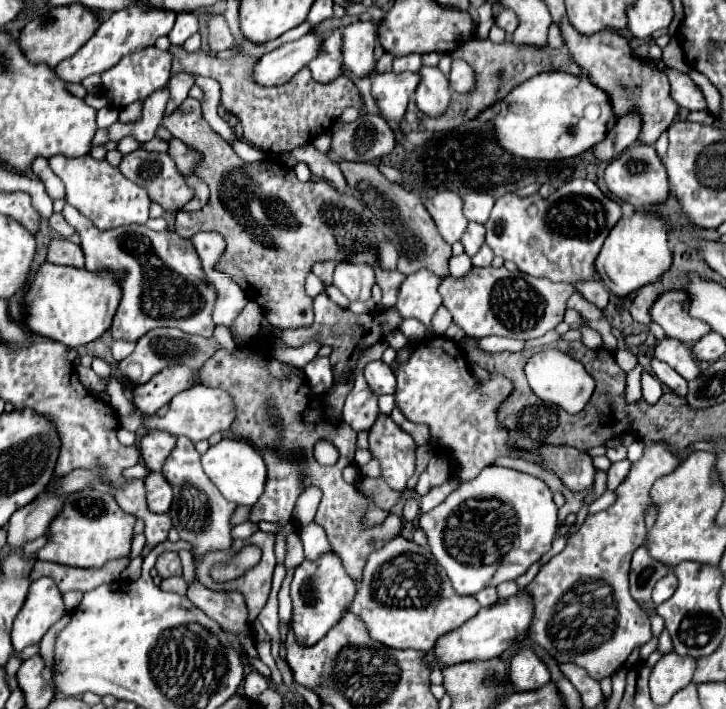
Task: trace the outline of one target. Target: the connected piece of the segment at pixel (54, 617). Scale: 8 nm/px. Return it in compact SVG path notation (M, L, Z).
M50 577L36 579L26 595L26 603L14 619L12 645L22 651L28 645L40 643L44 633L66 613L62 593Z

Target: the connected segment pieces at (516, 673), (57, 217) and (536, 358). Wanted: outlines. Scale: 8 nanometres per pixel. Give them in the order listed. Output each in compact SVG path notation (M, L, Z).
M520 649L510 663L510 683L514 691L536 691L550 681L546 665L532 649Z
M54 213L50 219L48 219L48 223L50 223L50 227L60 235L60 237L72 237L74 235L74 229L66 223L66 219L62 217L62 213Z
M544 349L534 353L526 363L526 377L532 391L540 399L562 407L568 413L578 413L580 407L584 407L594 393L594 379L586 373L584 365L580 365L580 361L572 359L568 353L560 349Z

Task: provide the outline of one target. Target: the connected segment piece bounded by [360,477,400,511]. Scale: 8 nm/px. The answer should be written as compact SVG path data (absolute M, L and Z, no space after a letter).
M364 477L360 483L360 491L364 491L366 495L372 495L372 501L376 503L376 507L380 507L384 511L390 511L400 497L400 493L390 489L382 477L378 477L378 479Z

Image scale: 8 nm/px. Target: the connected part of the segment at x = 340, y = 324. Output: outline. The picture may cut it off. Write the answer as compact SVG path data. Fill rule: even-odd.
M322 291L318 297L314 297L314 323L312 327L300 327L300 329L294 330L280 330L276 327L272 327L266 319L262 319L262 329L266 329L266 333L270 333L272 337L277 337L284 341L288 347L300 347L308 341L320 341L322 345L330 345L334 347L332 355L330 355L330 361L332 361L332 367L334 367L334 387L328 391L328 405L334 409L334 411L342 411L342 405L344 405L344 399L348 397L348 391L352 389L352 383L354 383L354 369L356 369L356 361L358 357L374 343L380 341L380 337L388 331L394 331L396 327L400 327L402 323L402 317L398 315L398 311L388 309L388 319L386 319L386 313L382 313L382 323L376 319L376 315L354 315L350 309L342 309L340 305L336 305L334 301L330 301L330 297Z

